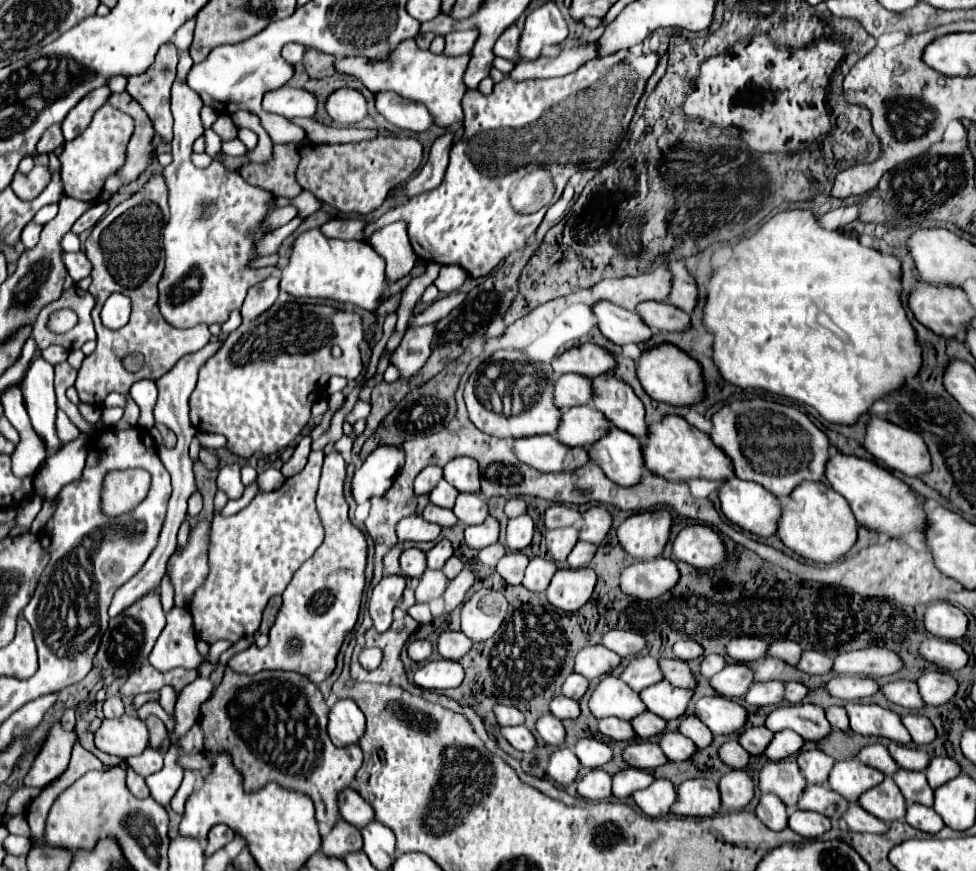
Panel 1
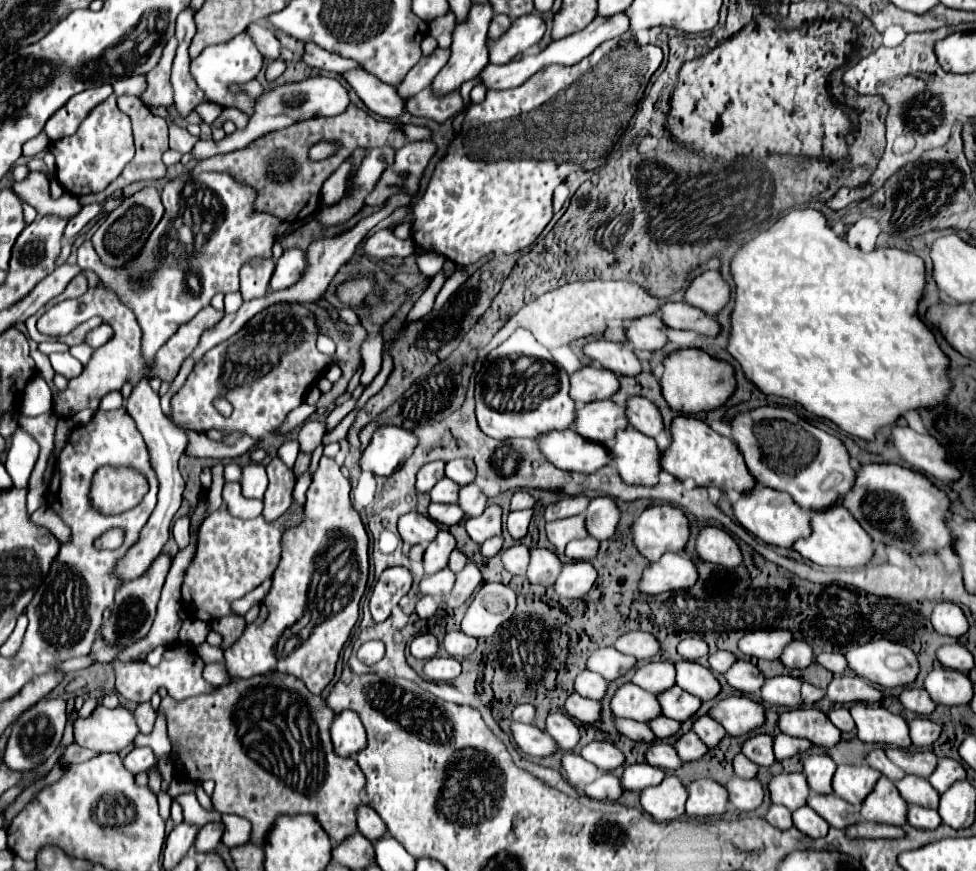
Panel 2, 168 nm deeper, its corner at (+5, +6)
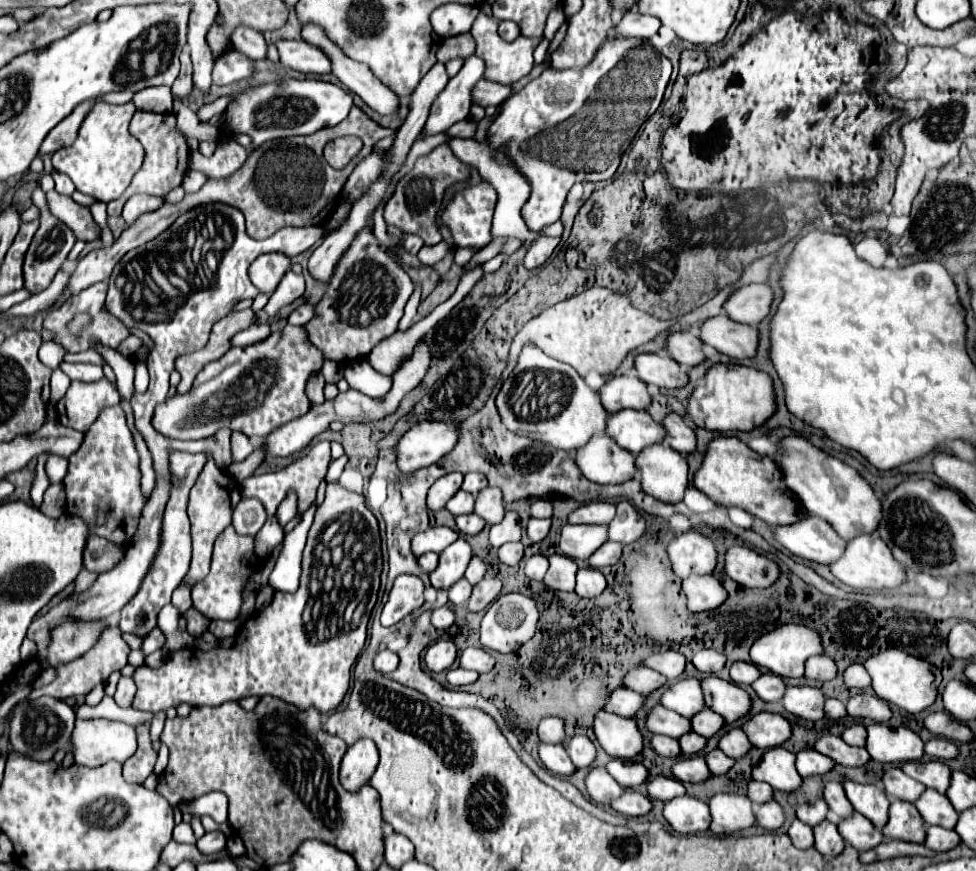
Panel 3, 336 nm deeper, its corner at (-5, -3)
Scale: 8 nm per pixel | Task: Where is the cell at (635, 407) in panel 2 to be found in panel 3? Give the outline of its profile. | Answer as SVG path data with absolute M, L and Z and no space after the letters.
M668 413L662 421L664 429L666 429L666 437L664 443L680 453L690 453L696 447L696 435L692 431L692 427L688 427L680 415L676 413Z

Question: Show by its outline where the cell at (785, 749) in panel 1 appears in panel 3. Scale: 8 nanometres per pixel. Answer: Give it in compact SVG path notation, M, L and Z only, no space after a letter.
M802 749L800 753L796 753L796 769L802 777L828 773L832 767L834 767L834 761L814 749Z

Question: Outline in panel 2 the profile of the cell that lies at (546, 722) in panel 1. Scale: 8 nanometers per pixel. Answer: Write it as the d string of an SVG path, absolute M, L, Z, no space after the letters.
M550 714L546 718L546 732L558 742L564 752L572 752L580 740L580 730L566 714Z

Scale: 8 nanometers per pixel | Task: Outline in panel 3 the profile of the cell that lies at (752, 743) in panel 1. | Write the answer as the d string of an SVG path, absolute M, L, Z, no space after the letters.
M772 747L764 753L760 763L752 769L752 777L756 781L766 781L774 789L794 791L800 787L802 777L794 767L796 755L784 747Z

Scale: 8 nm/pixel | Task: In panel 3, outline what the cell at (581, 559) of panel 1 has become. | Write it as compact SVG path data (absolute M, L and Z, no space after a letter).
M606 541L604 547L596 549L596 551L590 555L588 563L590 563L590 567L594 567L594 569L602 569L602 567L608 567L608 565L618 563L620 555L622 555L622 545L620 545L620 543Z

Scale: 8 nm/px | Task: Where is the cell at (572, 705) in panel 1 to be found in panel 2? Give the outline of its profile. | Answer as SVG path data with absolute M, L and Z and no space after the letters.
M572 694L566 700L566 710L572 718L584 722L584 724L598 724L602 720L602 706L600 702L582 698L580 694Z

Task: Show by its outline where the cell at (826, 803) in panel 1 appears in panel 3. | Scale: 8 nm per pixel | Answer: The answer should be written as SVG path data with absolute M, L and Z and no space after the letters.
M854 811L850 817L842 819L838 823L838 831L844 837L844 841L850 843L858 851L876 847L884 839L884 835L858 811Z

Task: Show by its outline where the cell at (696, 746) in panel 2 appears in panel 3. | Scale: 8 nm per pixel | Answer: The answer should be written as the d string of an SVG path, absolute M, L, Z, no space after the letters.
M714 749L714 751L706 753L704 759L706 759L706 765L708 765L708 769L710 769L712 775L722 775L722 773L728 771L728 767L732 767L732 763L734 763L734 759L726 757L720 749Z

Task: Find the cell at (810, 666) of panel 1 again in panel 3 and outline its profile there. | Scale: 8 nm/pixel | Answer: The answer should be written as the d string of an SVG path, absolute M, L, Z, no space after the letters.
M856 663L856 665L846 667L846 671L844 671L844 683L846 683L848 687L856 687L856 689L866 689L866 687L870 687L870 679L868 679L868 675L866 675L864 665Z

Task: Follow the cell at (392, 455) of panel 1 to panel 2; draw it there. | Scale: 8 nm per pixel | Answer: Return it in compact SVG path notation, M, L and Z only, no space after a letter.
M380 426L370 446L364 450L360 466L376 476L390 476L410 454L414 454L414 446L418 446L414 432L402 426Z

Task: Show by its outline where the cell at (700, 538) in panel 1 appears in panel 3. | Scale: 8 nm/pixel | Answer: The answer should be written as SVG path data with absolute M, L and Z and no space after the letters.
M730 547L726 551L726 575L744 587L770 587L778 579L778 565L748 547Z

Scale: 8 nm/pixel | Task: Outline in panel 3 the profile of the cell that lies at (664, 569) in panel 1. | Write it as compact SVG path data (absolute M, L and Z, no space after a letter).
M690 575L682 581L682 591L688 597L690 611L712 611L726 599L722 583L712 575Z

